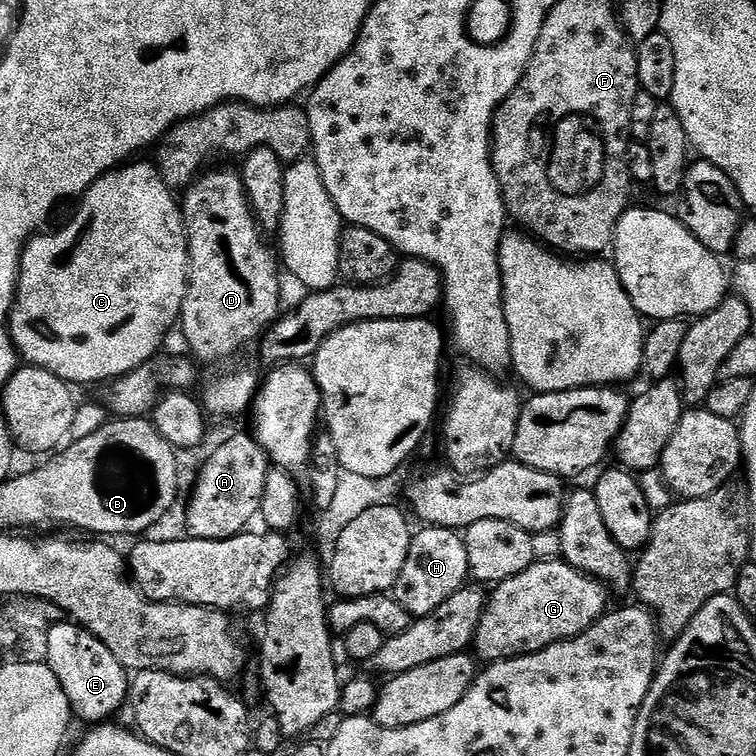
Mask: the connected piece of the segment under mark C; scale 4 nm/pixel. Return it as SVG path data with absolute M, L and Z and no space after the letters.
M128 162L123 166L117 166L112 169L111 172L105 172L104 175L97 178L97 180L91 184L86 191L84 191L83 196L79 197L78 203L80 204L76 208L76 213L72 216L72 221L69 222L65 228L60 228L57 232L52 232L49 236L43 236L43 234L37 234L28 243L25 244L23 252L20 254L20 274L16 282L16 293L15 299L12 301L12 311L9 312L6 321L6 327L12 334L12 341L16 343L17 353L29 365L36 365L38 367L45 368L50 371L51 374L56 374L58 378L65 380L68 384L72 386L77 386L77 384L96 384L99 380L104 380L103 382L111 382L118 376L125 376L130 370L134 370L138 366L147 364L149 360L153 359L161 351L160 343L164 340L164 335L171 330L172 324L174 325L179 321L180 311L184 305L184 299L188 293L188 234L184 230L184 214L181 205L178 203L174 197L173 189L169 188L168 184L160 177L160 169L156 167L155 163L148 162L148 164L132 164L136 162Z

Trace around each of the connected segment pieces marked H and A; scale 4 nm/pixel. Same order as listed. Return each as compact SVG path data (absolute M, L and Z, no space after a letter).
M424 526L413 535L410 550L406 554L406 563L402 565L402 574L394 589L396 601L414 618L433 612L443 600L450 598L460 588L465 587L469 579L468 559L464 537L451 528Z
M244 432L222 441L201 466L200 477L188 500L188 513L184 516L188 536L207 540L230 538L245 531L251 525L248 523L257 519L270 461L256 437Z

